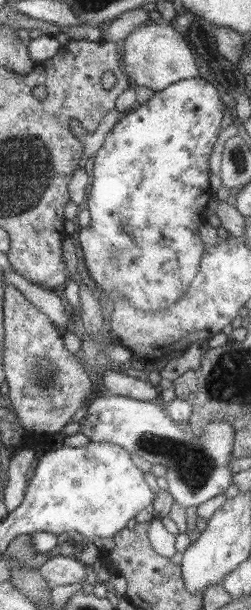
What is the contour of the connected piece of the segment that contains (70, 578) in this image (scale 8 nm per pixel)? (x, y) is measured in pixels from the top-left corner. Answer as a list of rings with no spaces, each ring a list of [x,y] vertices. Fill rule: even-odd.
[[[60,554],[49,558],[42,566],[39,566],[39,571],[42,580],[46,580],[48,586],[71,585],[84,581],[86,577],[80,561]]]

